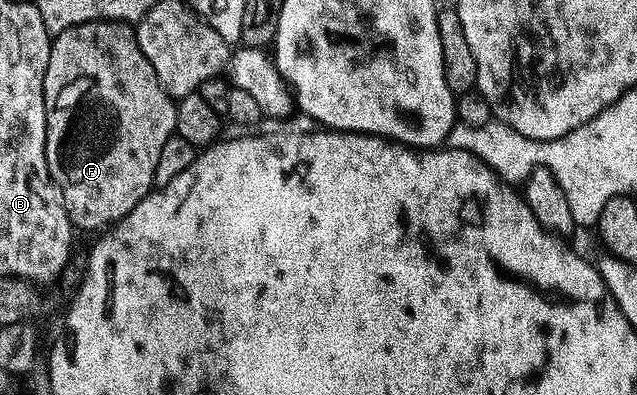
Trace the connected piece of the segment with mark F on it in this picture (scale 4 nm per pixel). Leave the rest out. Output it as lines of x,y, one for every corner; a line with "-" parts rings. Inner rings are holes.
95,19
82,25
74,25
62,33
52,36
52,48
50,49
50,61
46,65
46,77
44,78
44,104
46,105
46,165
50,177
58,185
58,189
64,198
66,213
70,217
73,228
84,231
96,231
111,228
138,205
153,190
156,179
156,170
160,167
160,158
164,155
164,146
168,143
168,131
170,135
170,97
165,93
163,85
158,77
149,68
146,61
146,53
136,40
136,28
130,23
119,23
117,19

